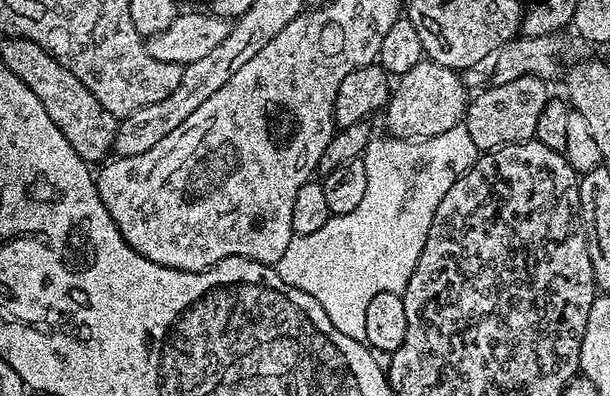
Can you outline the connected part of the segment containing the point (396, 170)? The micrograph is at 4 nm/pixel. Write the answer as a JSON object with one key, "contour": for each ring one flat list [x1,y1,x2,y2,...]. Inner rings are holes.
{"contour":[[462,126,446,130,446,134,413,139,405,143,408,144,405,148,396,148,397,141,387,135,379,136,368,141,368,149,362,157,366,166,366,194,358,210,350,210,350,214,341,216,332,215,326,226,314,230,314,234,293,235,290,246,286,246,286,254,282,254,274,266,282,282,310,294,310,298,326,310,326,318,330,318,346,338,361,342,366,341,366,306,370,306,374,294,403,293,422,254,426,234,430,234,438,202,446,198,446,190,454,186,462,173,469,172,478,159,478,150]]}

